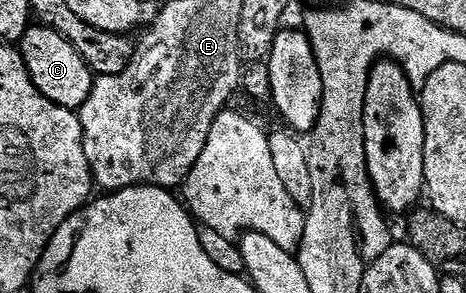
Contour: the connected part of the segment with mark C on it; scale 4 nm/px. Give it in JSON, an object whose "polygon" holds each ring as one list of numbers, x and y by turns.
{"polygon":[[40,23,30,24,20,39,19,48,31,79,44,97,51,99,56,105,74,111,80,110,81,105,87,103,95,74,83,55,59,31]]}

